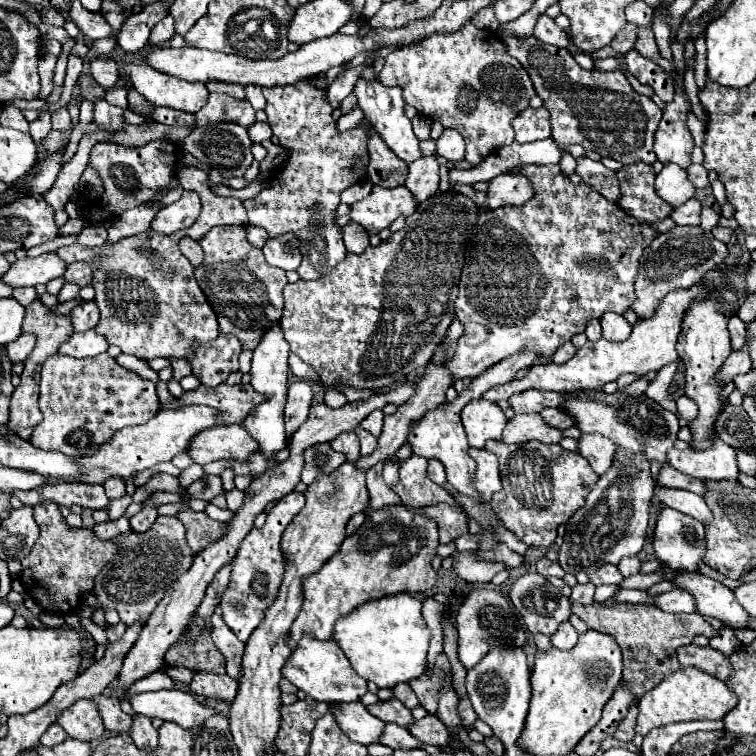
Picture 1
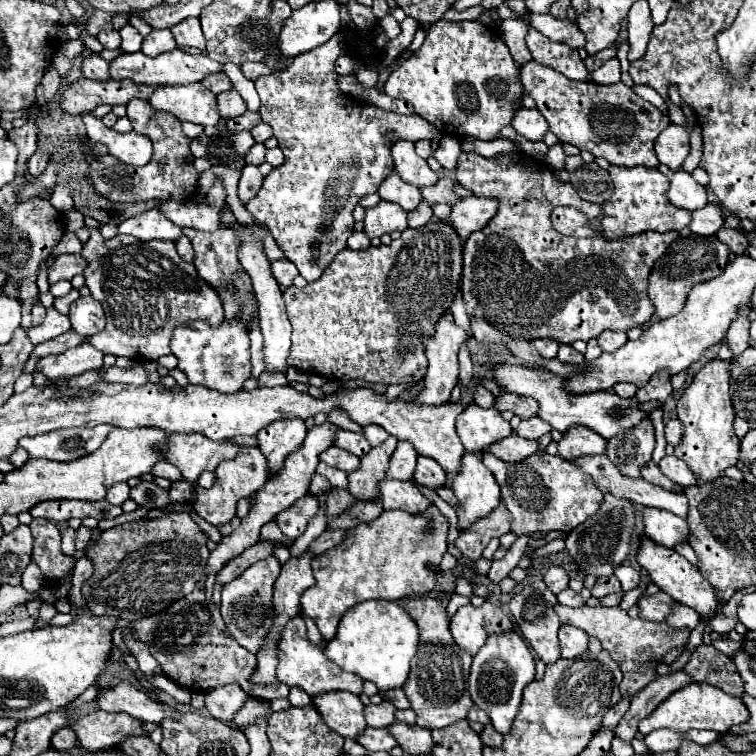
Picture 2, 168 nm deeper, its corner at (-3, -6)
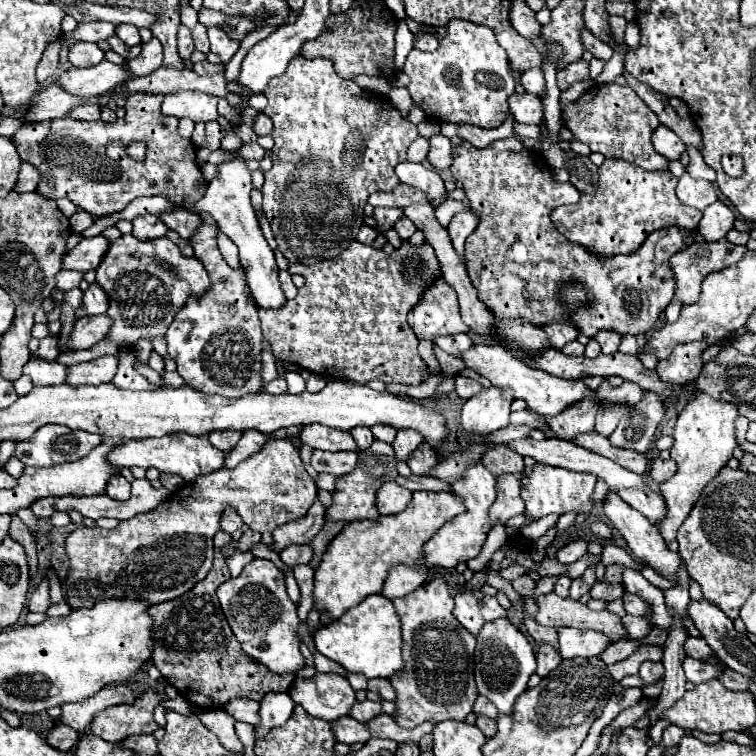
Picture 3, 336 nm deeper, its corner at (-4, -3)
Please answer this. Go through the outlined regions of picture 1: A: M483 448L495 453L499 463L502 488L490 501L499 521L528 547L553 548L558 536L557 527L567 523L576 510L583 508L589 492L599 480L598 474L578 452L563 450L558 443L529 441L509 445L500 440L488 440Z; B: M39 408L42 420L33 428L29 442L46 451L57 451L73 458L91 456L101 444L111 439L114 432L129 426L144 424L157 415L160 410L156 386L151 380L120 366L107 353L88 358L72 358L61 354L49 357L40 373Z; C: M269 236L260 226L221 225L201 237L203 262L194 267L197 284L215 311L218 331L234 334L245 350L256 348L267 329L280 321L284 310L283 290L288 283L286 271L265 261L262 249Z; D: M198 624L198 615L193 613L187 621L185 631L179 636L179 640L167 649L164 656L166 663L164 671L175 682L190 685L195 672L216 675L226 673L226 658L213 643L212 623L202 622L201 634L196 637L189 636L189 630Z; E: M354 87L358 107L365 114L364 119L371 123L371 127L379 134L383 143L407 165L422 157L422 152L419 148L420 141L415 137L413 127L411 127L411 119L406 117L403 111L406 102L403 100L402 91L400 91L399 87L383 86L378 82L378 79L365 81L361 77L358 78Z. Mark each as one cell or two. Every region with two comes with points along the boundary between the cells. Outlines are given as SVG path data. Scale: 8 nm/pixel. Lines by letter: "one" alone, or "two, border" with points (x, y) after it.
A: one
B: one
C: two, border (246, 226), (245, 237), (261, 249)
D: two, border (166, 666), (178, 665), (188, 667), (194, 672)
E: one

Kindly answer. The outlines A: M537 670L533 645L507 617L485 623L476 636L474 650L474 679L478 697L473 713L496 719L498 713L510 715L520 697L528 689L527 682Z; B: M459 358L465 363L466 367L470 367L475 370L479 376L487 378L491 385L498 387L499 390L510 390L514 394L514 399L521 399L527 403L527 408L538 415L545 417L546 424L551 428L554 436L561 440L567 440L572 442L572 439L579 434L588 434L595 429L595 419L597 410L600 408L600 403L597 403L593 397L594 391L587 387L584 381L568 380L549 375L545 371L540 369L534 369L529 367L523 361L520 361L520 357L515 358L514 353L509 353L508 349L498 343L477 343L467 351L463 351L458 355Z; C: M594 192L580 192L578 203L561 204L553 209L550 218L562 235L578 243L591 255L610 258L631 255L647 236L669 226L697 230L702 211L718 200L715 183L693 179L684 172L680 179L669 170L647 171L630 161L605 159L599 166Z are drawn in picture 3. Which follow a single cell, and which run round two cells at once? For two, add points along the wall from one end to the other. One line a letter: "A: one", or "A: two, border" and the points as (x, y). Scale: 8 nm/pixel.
A: two, border (478, 696), (483, 695), (498, 712)
B: two, border (590, 397), (586, 396), (576, 403), (567, 406), (559, 414), (545, 418)
C: two, border (678, 179), (675, 188), (676, 196), (684, 204), (701, 211)

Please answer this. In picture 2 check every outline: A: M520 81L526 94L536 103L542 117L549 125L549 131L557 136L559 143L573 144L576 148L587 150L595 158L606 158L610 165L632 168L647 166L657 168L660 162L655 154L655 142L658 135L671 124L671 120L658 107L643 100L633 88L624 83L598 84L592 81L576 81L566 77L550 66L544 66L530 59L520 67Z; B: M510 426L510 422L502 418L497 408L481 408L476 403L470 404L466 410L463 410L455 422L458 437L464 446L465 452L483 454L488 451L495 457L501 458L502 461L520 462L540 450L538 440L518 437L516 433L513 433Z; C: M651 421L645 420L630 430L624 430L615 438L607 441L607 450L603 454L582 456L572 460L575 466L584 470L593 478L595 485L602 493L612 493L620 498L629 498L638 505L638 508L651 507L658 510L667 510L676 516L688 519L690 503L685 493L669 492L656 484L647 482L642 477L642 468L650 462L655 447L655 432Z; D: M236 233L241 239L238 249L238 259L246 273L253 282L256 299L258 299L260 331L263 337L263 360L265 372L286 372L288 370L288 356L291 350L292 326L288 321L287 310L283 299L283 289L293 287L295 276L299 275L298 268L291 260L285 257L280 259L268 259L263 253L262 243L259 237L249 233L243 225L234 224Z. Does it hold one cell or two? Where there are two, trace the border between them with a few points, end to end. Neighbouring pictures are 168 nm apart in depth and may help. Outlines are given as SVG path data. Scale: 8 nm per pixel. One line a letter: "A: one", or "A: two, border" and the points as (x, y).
A: one
B: two, border (513, 433), (494, 441), (487, 450)
C: two, border (605, 453), (605, 456), (621, 473), (642, 479)
D: two, border (271, 259), (269, 265), (273, 278), (283, 288)

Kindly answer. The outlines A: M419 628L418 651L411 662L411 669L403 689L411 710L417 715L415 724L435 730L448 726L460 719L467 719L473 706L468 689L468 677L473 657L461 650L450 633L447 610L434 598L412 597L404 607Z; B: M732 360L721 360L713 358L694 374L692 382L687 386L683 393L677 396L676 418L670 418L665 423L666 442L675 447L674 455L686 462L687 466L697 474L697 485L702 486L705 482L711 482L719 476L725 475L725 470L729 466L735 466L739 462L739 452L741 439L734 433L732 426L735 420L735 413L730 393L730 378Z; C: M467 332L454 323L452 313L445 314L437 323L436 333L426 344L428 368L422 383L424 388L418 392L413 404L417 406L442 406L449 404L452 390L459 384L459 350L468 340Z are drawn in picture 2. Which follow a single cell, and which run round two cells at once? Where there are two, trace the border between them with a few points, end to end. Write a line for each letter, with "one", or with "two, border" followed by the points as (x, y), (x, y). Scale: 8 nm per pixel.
A: one
B: two, border (677, 416), (683, 425), (683, 434), (681, 440), (674, 446)
C: one

